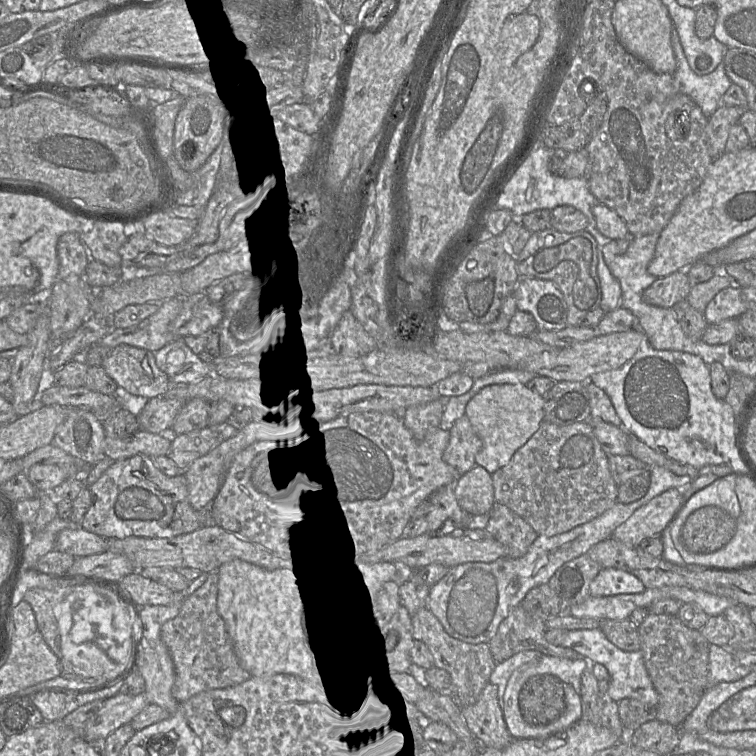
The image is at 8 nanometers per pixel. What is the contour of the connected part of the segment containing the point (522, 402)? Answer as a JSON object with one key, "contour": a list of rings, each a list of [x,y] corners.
{"contour":[[[493,384],[482,388],[466,406],[465,415],[482,441],[475,463],[493,474],[509,463],[514,453],[544,421],[544,396],[523,384]]]}

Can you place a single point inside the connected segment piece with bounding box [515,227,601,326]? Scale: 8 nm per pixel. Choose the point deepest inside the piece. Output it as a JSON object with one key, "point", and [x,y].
{"point":[569,260]}

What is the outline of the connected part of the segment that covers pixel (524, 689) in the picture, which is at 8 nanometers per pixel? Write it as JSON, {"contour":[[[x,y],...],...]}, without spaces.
{"contour":[[[524,664],[512,673],[503,695],[502,715],[513,739],[545,738],[582,719],[581,698],[571,685],[549,674],[527,677],[528,669]]]}

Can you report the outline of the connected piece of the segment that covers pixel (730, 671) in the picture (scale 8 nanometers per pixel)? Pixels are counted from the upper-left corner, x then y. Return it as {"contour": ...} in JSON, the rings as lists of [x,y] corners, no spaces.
{"contour":[[[710,644],[707,689],[720,682],[732,682],[747,676],[752,670],[741,665],[729,647]]]}

